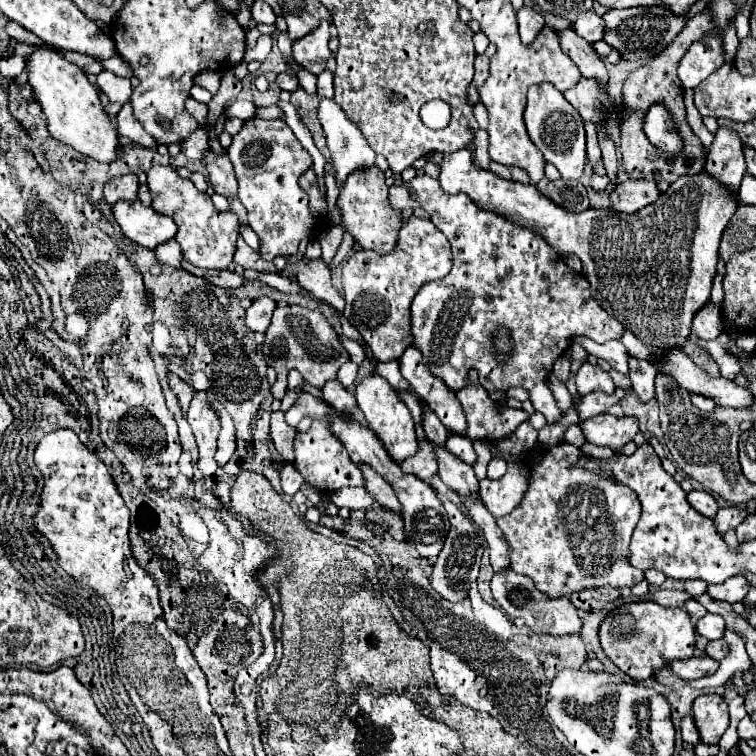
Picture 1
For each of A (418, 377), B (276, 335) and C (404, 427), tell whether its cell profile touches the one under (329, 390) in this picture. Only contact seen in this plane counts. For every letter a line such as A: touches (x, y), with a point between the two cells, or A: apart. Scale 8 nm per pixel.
A: apart
B: touches (327, 381)
C: touches (354, 397)

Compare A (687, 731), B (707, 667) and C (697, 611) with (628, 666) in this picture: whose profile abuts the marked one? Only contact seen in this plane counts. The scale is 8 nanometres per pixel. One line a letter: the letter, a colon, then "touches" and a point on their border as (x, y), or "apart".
A: apart
B: touches (680, 659)
C: touches (688, 614)

